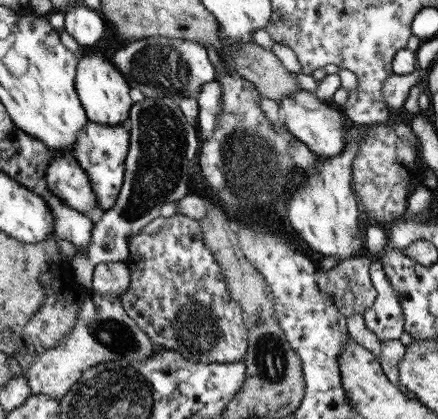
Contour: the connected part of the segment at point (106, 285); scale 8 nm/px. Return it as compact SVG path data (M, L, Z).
M108 262L94 267L92 294L99 298L108 294L119 297L131 287L131 271L125 262Z

